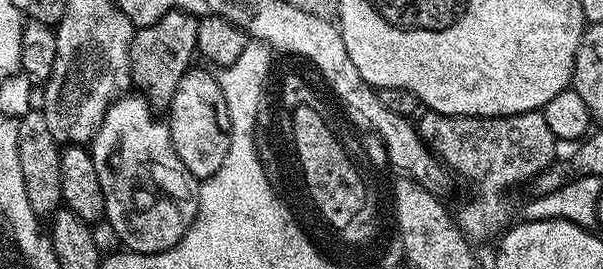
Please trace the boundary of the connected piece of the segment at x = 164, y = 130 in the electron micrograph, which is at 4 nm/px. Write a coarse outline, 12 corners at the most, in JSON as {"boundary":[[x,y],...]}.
{"boundary":[[125,94],[90,141],[106,220],[129,252],[192,227],[200,184],[163,119]]}

